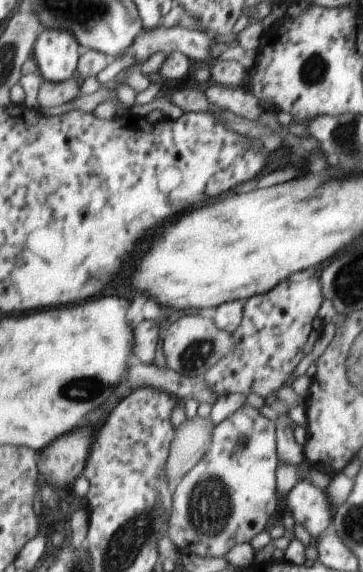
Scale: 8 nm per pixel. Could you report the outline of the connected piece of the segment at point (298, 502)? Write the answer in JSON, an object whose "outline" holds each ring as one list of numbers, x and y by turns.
{"outline":[[300,480,294,485,294,488,287,494,286,510,290,512,296,523,306,528,313,542,324,532,331,530,333,520,335,519,330,499,326,498,326,491,314,486,311,480]]}

